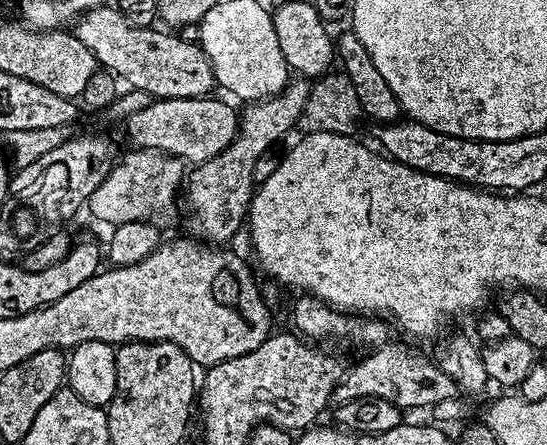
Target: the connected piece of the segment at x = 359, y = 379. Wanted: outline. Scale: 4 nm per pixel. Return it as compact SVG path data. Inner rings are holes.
M384 343L373 348L369 357L364 357L352 370L343 374L342 380L332 393L332 401L336 405L346 403L350 399L377 397L394 403L402 411L408 409L427 410L433 405L457 396L458 388L454 379L435 361L427 361L424 357L415 357L408 353L404 345Z

